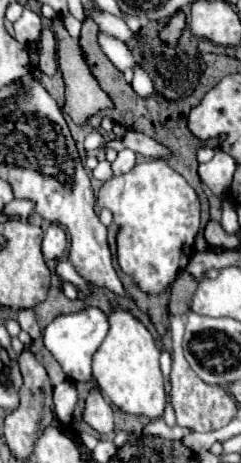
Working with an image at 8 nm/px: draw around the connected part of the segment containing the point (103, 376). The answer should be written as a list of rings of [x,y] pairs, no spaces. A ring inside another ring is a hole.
[[[115,303],[111,307],[109,333],[97,353],[93,355],[93,377],[103,395],[111,399],[121,411],[161,417],[165,409],[165,391],[163,391],[163,375],[159,369],[161,351],[155,345],[155,339],[147,325],[143,325],[129,309]]]

